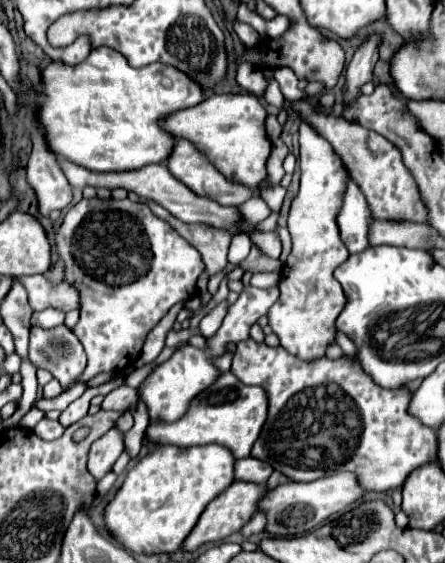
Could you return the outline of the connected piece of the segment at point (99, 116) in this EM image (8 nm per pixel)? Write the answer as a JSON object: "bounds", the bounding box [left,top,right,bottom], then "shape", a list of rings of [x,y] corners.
{"bounds":[38,46,206,172],"shape":[[[106,46],[92,50],[90,56],[76,66],[50,62],[42,70],[40,92],[42,98],[38,98],[38,118],[46,130],[50,148],[66,160],[90,168],[92,172],[126,172],[140,170],[148,164],[166,162],[166,158],[170,158],[170,150],[174,150],[176,140],[160,126],[160,120],[206,100],[204,88],[198,86],[198,82],[194,82],[186,72],[160,62],[148,64],[144,68],[132,68],[122,54]]]}

